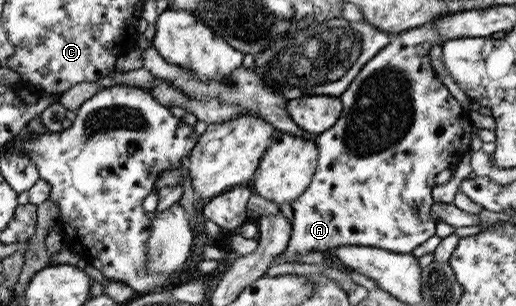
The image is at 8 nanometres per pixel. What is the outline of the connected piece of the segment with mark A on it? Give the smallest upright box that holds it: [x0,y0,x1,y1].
[279,26,473,257]

